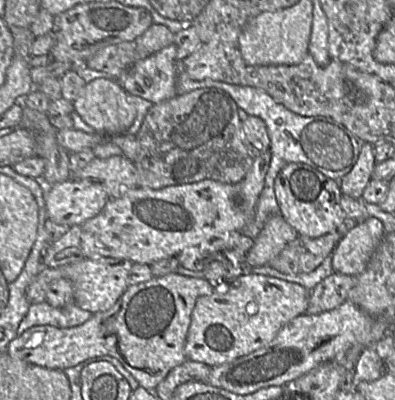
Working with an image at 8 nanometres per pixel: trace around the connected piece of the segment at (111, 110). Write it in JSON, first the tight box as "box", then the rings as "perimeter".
{"box":[73,78,136,136],"perimeter":[[[99,78],[87,83],[73,105],[79,116],[97,133],[104,136],[126,133],[136,118],[136,109],[129,103],[121,84],[110,79]]]}

